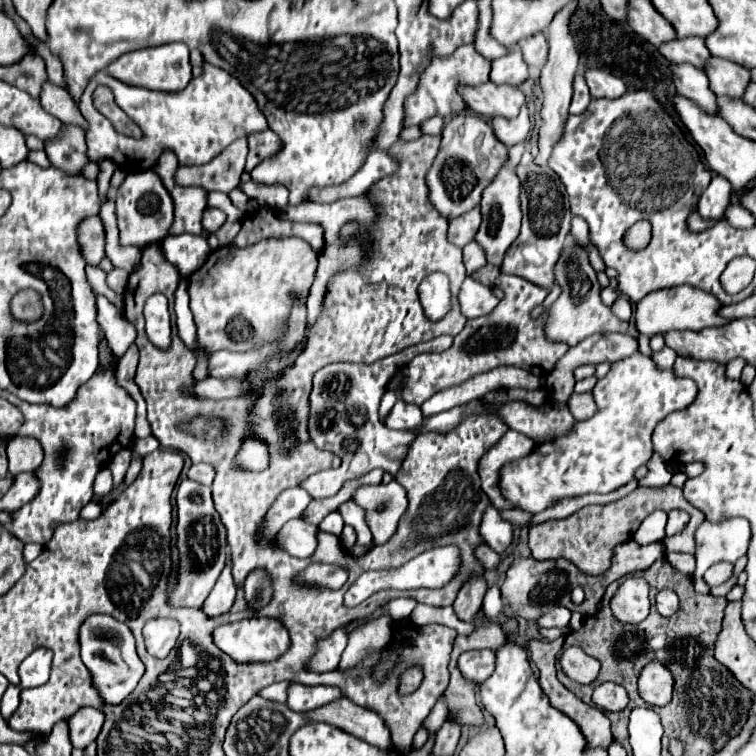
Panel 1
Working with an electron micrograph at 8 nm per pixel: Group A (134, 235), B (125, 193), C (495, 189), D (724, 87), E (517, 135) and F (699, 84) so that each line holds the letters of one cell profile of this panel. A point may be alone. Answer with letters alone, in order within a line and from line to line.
A B
C
D
E
F

